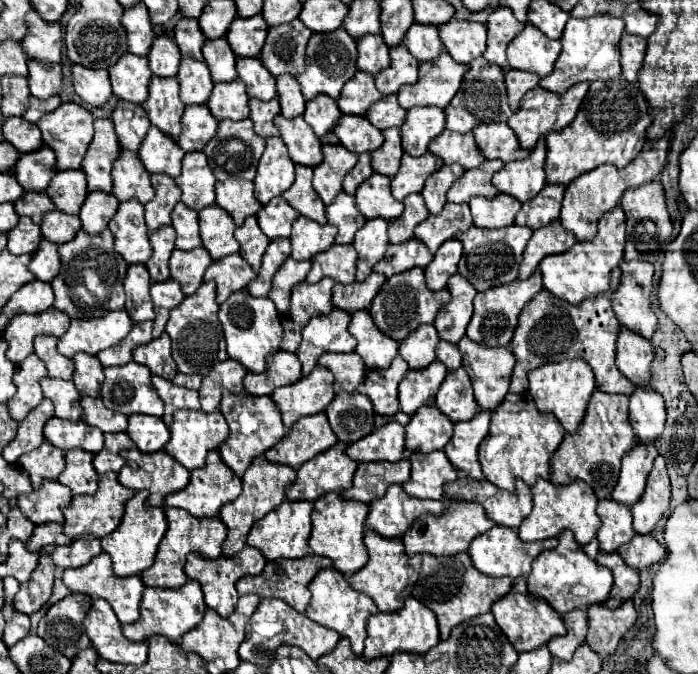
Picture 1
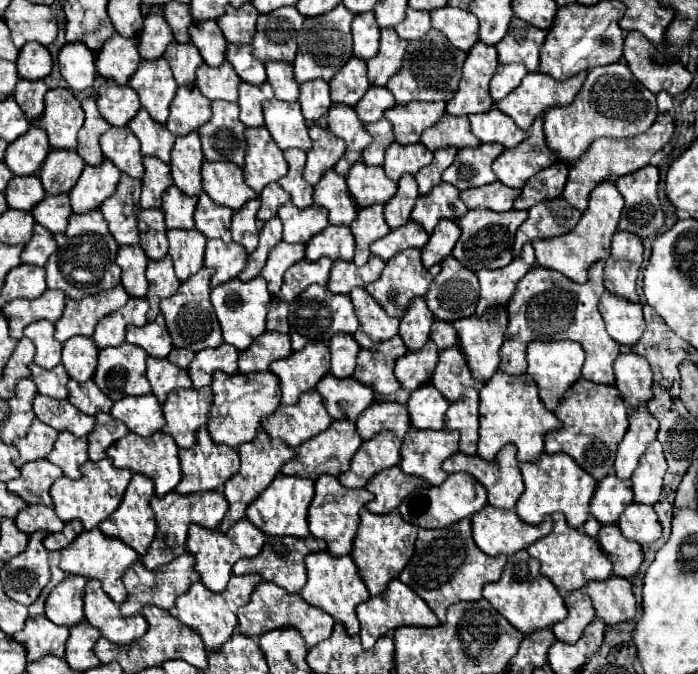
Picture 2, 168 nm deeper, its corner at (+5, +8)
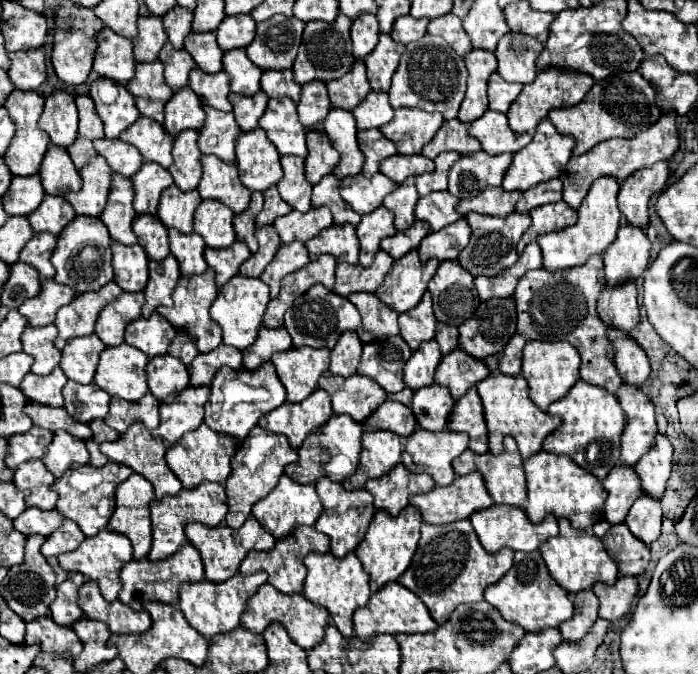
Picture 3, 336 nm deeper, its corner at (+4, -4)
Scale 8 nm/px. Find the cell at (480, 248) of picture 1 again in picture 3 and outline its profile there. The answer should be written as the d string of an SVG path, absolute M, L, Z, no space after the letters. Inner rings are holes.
M472 212L466 216L466 220L472 228L472 236L470 236L468 246L458 256L460 266L464 270L468 270L472 276L496 276L504 270L512 268L512 264L518 260L516 244L518 244L520 236L528 230L530 216L512 212L506 218L494 218L494 216L484 216L484 214Z

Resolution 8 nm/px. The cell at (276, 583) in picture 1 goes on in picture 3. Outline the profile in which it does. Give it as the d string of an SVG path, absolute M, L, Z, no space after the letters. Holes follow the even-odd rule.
M304 526L304 528L298 528L292 536L278 540L276 546L268 552L250 552L240 564L240 574L246 576L246 574L256 574L264 570L268 574L268 584L272 584L282 594L300 594L306 578L306 566L302 564L302 560L310 552L318 552L318 554L328 552L328 536L316 532L314 528Z

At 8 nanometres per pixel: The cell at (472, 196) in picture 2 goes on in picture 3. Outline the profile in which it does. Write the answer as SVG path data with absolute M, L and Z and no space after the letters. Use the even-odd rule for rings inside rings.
M486 188L480 196L470 200L460 200L456 210L466 216L468 212L488 214L488 216L508 216L514 212L516 202L520 200L518 192L506 192L504 188Z

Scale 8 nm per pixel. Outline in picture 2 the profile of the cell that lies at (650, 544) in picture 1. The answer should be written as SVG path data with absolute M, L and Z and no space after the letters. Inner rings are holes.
M629 504L619 520L621 532L629 540L637 540L639 544L655 542L661 538L661 524L651 506L645 504Z

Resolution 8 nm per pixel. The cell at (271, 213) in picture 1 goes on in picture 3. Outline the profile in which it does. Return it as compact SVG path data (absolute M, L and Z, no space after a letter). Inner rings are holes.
M272 186L272 188L268 188L268 190L264 192L264 208L262 208L262 212L256 216L256 226L258 226L258 228L268 226L268 224L272 224L278 216L286 216L288 212L292 212L292 206L286 204L286 202L280 198L278 190Z

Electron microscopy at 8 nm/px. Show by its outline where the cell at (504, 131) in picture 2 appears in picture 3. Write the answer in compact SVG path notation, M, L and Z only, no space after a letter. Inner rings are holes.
M488 110L480 120L474 120L468 132L482 144L482 150L488 152L490 156L502 152L518 152L532 140L530 134L512 132L506 114L492 112L492 110Z

